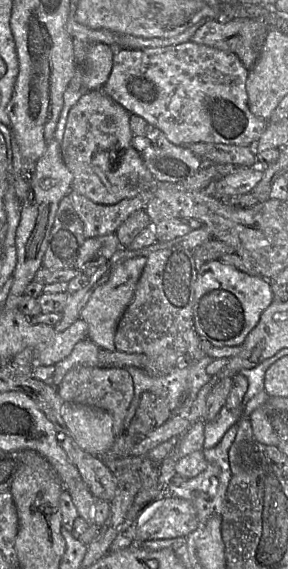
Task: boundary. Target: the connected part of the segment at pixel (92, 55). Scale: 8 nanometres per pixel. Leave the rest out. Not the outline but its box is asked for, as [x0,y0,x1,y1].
[83,43,113,89]

